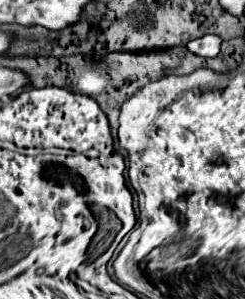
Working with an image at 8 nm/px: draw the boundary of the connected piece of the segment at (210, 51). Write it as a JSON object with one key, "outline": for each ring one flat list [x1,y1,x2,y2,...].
{"outline":[[207,34,207,36,201,36,197,40,191,40,187,42,187,48,197,54,197,56,203,56,203,58,215,58,219,54,219,44,221,44,221,38,215,36,215,34]]}

